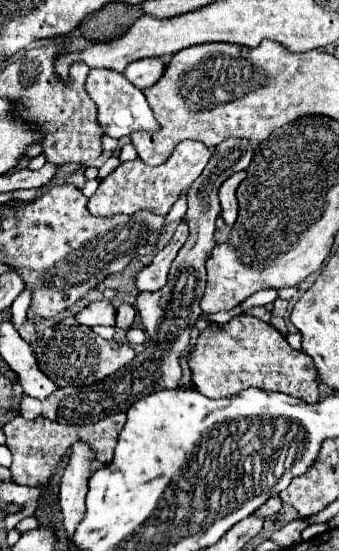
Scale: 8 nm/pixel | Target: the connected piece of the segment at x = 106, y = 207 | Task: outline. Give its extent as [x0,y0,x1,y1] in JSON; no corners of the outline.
[87,141,211,217]

